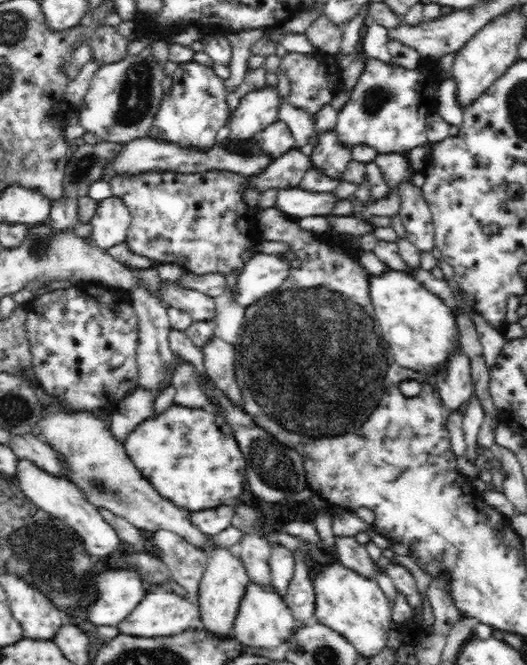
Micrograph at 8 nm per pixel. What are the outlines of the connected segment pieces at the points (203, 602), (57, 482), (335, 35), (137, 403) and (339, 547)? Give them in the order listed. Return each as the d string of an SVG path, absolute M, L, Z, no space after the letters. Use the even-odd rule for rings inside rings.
M220 546L210 552L204 574L198 584L196 612L197 618L203 622L202 628L214 639L227 641L233 638L235 620L249 584L248 575L237 553Z
M19 459L17 462L15 482L20 484L24 495L32 499L42 510L45 510L45 514L50 513L60 517L77 534L84 538L86 550L90 554L102 558L106 554L116 552L118 546L122 544L123 540L117 535L117 530L111 527L111 524L99 511L99 507L85 493L82 493L79 487L69 482L68 479L58 479L50 476L34 466L28 459Z
M322 13L304 32L308 42L316 50L335 55L340 50L343 28L337 22L330 20L328 15Z
M138 388L118 402L109 422L112 439L125 446L136 426L151 416L155 397L154 393Z
M336 537L335 546L338 553L337 562L340 562L344 568L362 575L368 580L377 580L378 567L375 560L354 537Z

